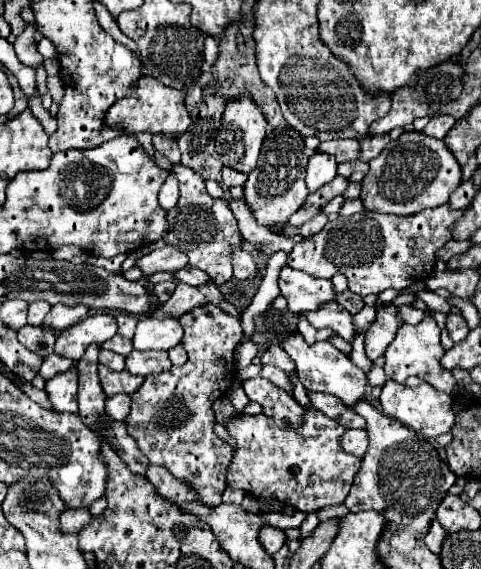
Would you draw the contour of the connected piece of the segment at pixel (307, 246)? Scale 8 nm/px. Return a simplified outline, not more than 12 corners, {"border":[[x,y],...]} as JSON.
{"border":[[462,210],[340,216],[288,254],[358,296],[424,282]]}

